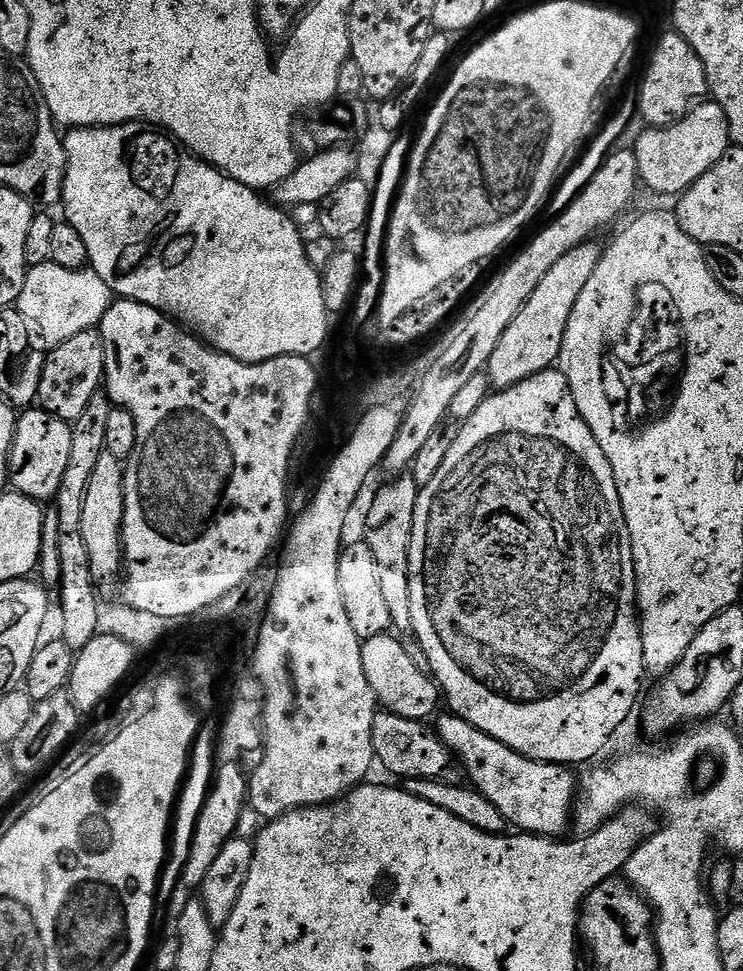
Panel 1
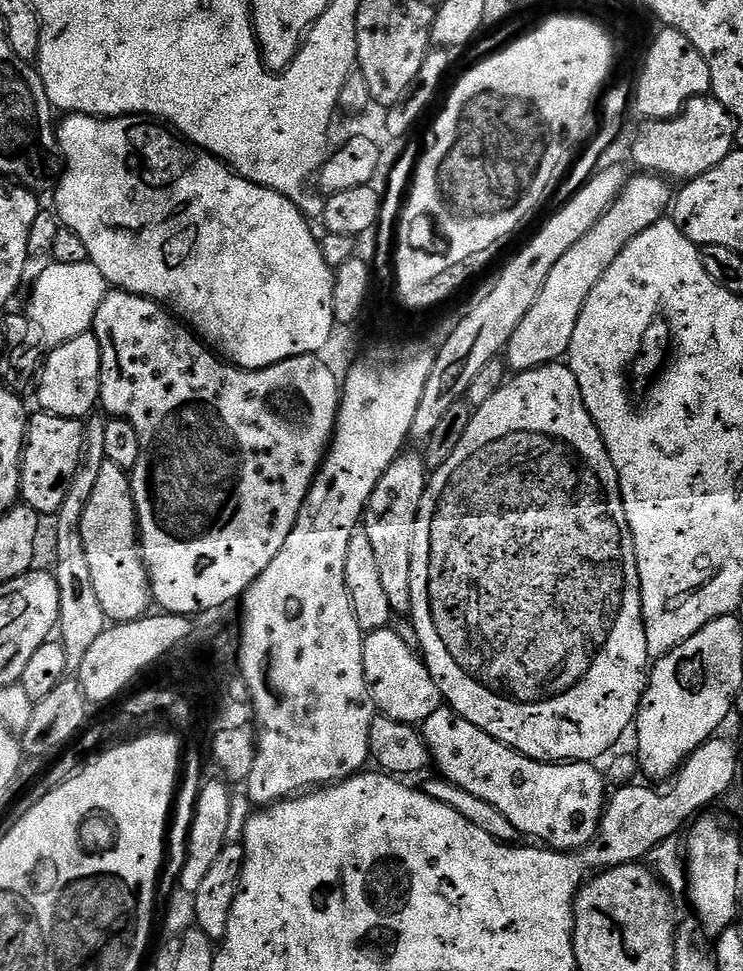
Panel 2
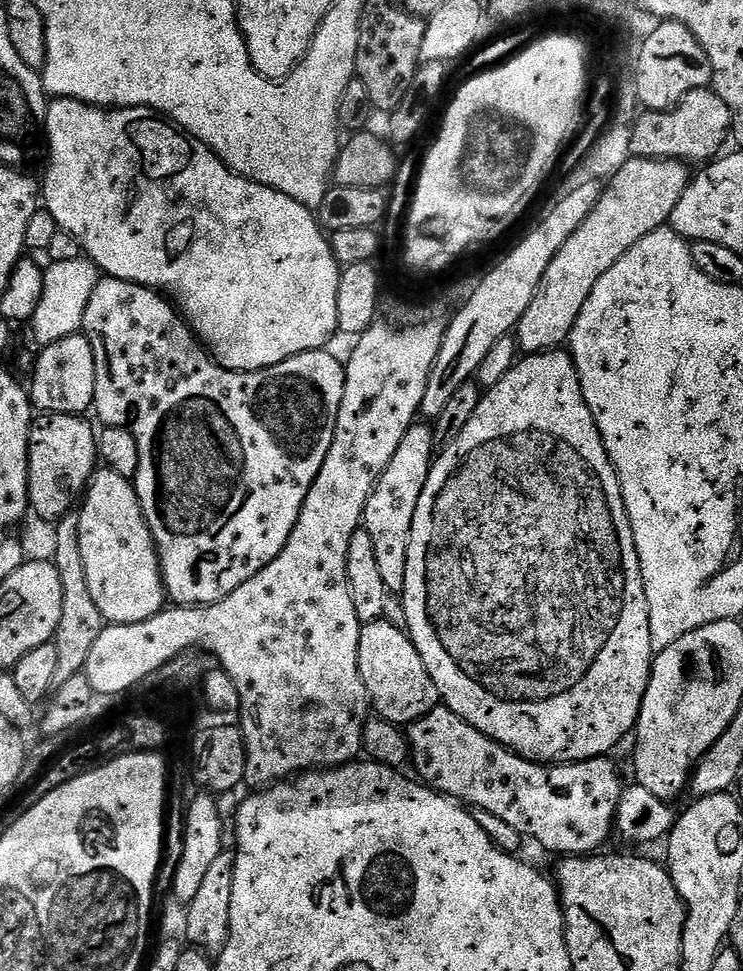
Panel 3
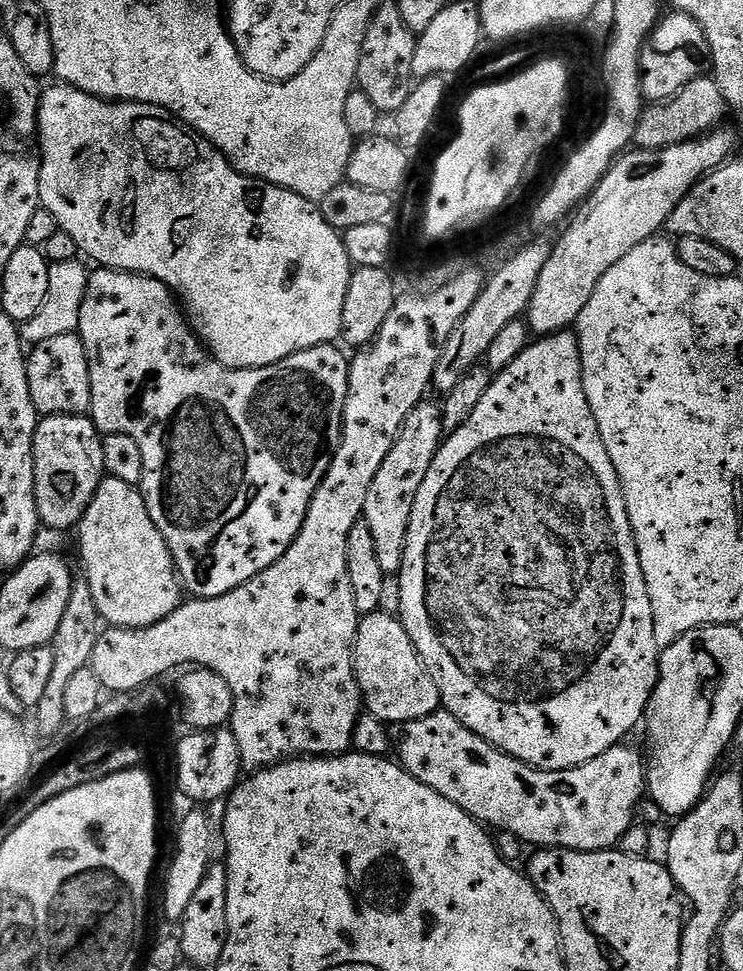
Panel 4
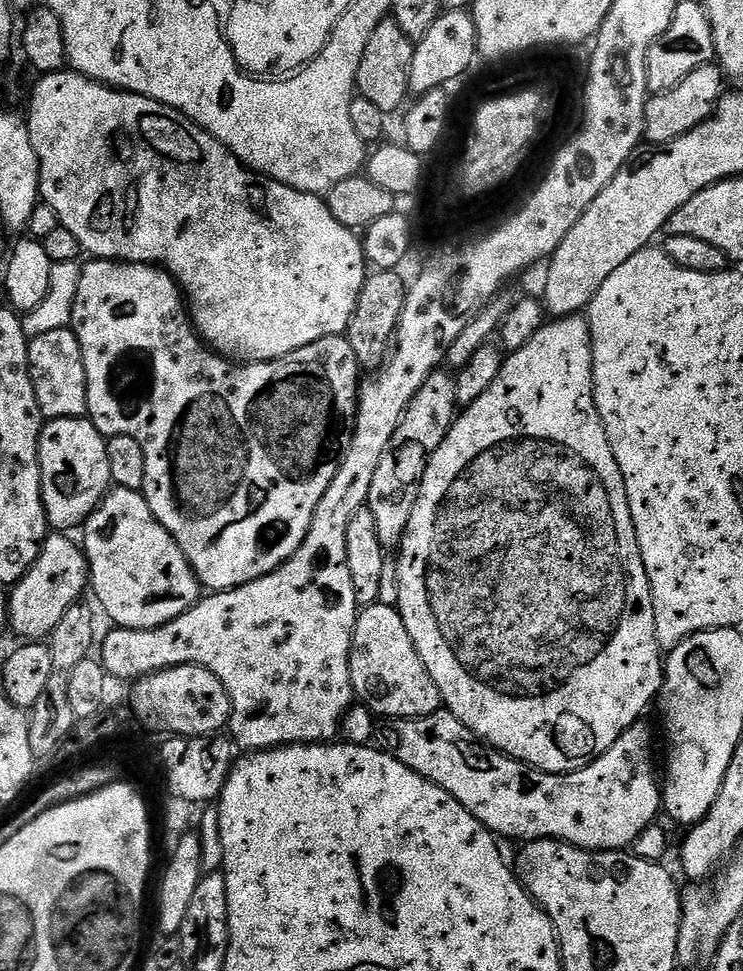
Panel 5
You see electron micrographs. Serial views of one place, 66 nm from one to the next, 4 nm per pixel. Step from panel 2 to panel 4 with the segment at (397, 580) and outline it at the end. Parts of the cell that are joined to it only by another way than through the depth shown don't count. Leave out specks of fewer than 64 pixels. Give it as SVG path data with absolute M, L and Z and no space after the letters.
M423 400L413 404L400 432L392 442L390 454L386 454L374 478L368 481L362 520L370 526L378 563L386 574L399 573L406 550L410 514L414 514L414 498L418 498L418 490L422 490L422 482L426 482L426 474L446 436L442 426L441 405Z

